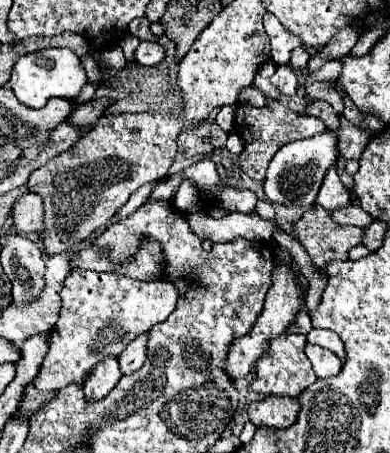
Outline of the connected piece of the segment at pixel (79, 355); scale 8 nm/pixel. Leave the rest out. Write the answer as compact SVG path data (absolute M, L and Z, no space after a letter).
M75 268L65 278L61 290L61 312L55 328L49 332L49 348L37 376L25 386L17 412L25 408L29 418L39 412L57 392L69 384L83 384L93 372L97 360L105 356L119 356L125 346L151 330L155 324L169 318L177 304L177 290L173 284L157 278L151 282L133 280L115 272L91 272Z

